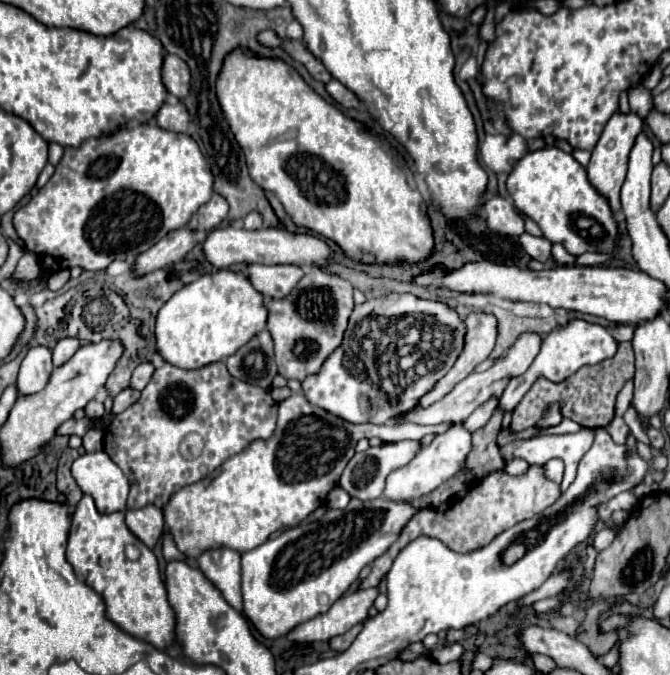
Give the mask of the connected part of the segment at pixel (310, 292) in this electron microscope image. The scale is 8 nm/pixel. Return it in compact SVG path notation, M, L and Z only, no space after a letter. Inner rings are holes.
M310 270L286 298L268 298L264 308L268 310L266 328L274 340L278 374L302 382L308 374L318 372L326 356L340 346L348 316L354 308L352 284L342 276L330 276L330 272L324 270Z

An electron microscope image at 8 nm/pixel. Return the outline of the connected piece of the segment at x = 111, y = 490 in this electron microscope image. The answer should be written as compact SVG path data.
M86 452L72 464L72 474L84 494L92 496L98 512L124 512L128 478L106 452Z

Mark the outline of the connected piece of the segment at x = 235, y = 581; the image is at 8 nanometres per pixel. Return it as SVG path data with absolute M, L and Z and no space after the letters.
M230 548L208 550L198 558L198 566L204 576L222 592L226 602L242 612L242 594L240 594L240 554Z

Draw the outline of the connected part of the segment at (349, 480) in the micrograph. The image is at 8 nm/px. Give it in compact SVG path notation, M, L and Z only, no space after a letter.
M404 440L404 442L394 442L394 444L382 444L376 448L368 448L366 452L356 452L352 456L352 460L348 462L342 478L340 478L340 486L358 500L374 500L380 498L384 492L384 484L390 472L398 470L400 466L408 464L414 454L420 450L420 442L412 442L412 440Z

